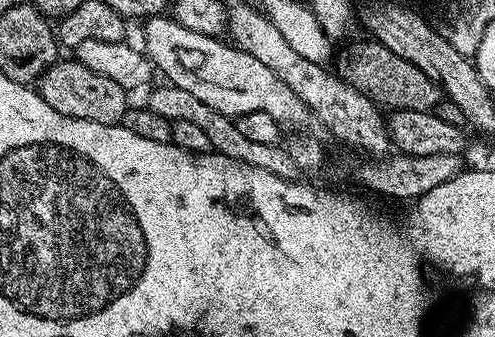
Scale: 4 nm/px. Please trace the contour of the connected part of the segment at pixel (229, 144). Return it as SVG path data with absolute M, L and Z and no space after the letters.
M169 82L163 83L163 85L163 88L151 87L149 89L149 92L151 91L150 97L144 100L145 107L150 108L156 114L160 114L160 118L171 122L176 120L193 122L194 125L200 126L200 130L204 130L204 134L208 134L211 149L221 156L227 156L241 164L256 166L260 170L268 170L268 174L287 175L288 152L285 147L278 144L264 146L257 142L251 142L248 138L244 138L244 134L240 134L240 130L236 130L234 120L231 117L212 110L212 106L204 106L204 102L192 98L192 94L188 94L188 90L180 90Z

